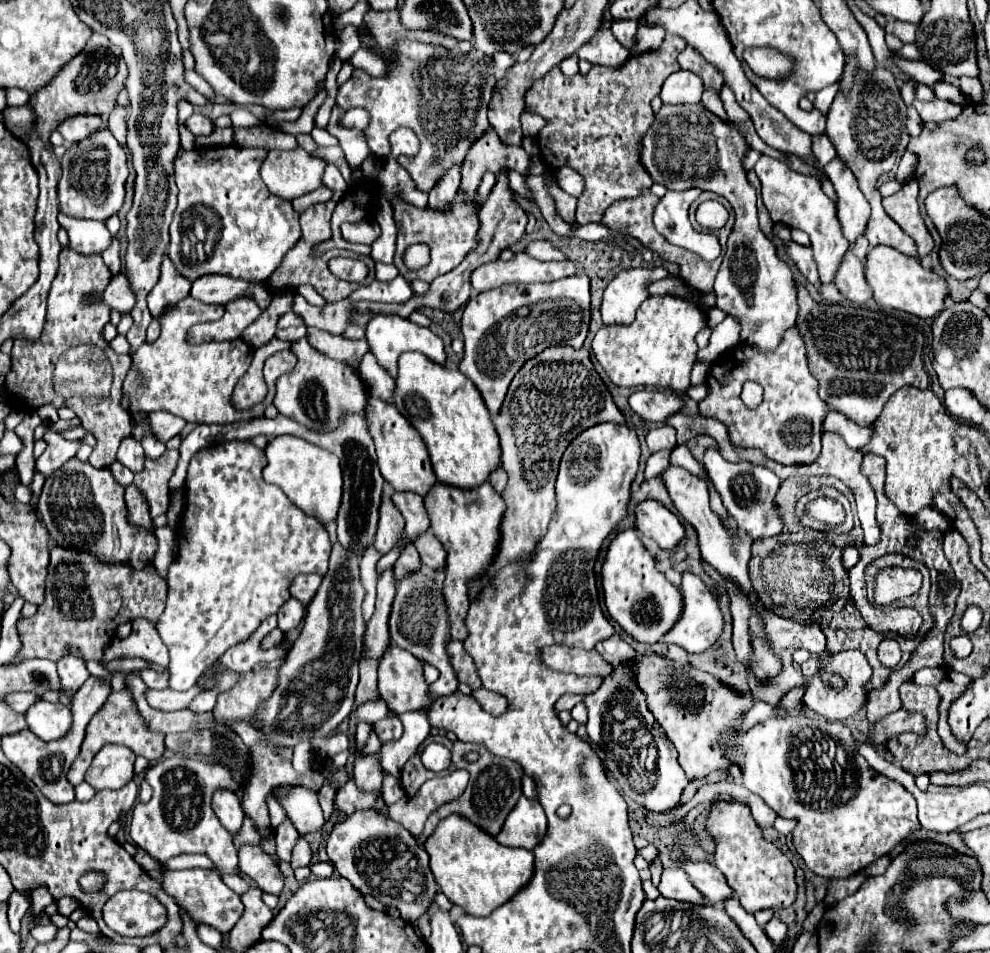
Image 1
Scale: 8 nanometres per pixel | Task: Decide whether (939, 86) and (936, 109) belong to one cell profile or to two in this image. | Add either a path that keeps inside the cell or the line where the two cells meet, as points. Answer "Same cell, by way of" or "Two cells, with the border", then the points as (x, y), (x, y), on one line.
Two cells, with the border (935, 96), (938, 97), (938, 99), (952, 101), (952, 103), (959, 103), (961, 106), (963, 106)

